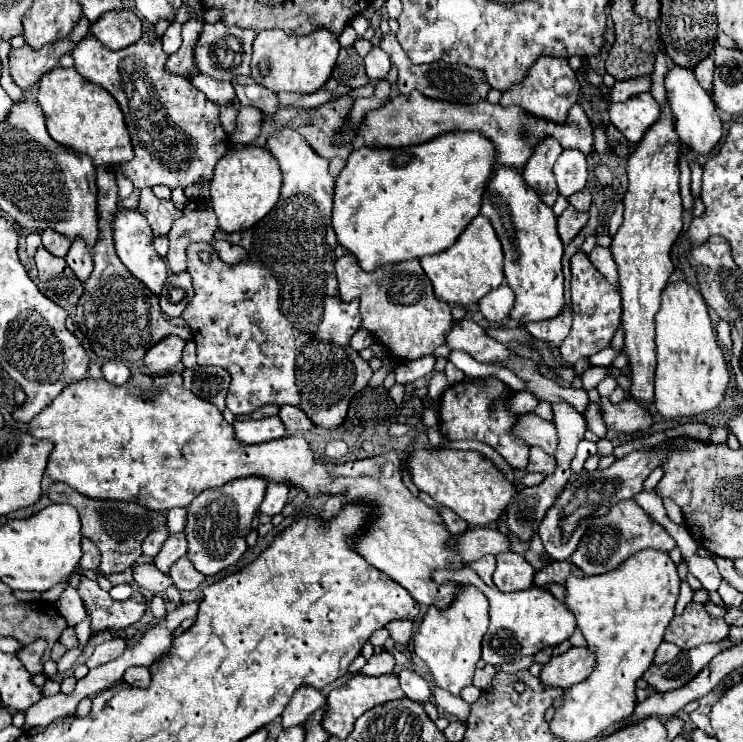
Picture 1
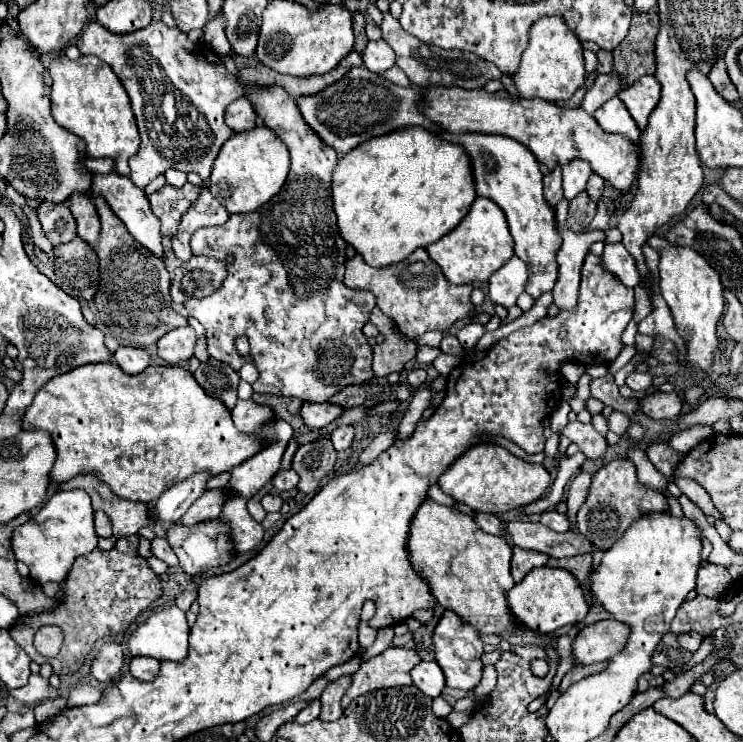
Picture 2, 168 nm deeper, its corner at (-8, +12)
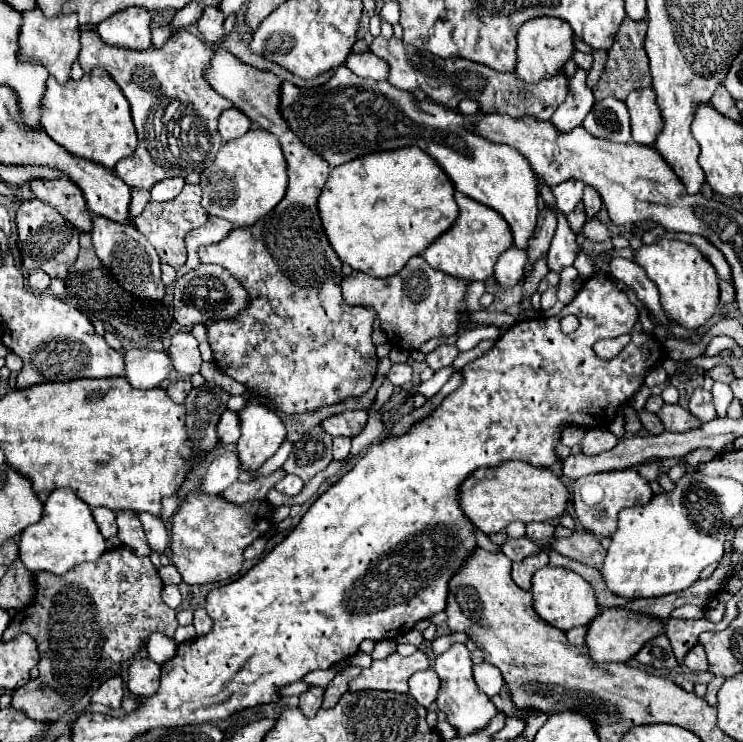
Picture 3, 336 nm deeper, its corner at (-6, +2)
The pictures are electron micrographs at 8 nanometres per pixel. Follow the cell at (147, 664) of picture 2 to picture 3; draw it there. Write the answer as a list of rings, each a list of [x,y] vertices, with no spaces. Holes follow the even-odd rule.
[[[134,660],[128,668],[128,690],[134,696],[152,696],[158,690],[160,666],[156,662]]]

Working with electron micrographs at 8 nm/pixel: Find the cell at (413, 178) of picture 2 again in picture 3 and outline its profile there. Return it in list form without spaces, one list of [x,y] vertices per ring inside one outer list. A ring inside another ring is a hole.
[[[404,146],[398,150],[384,150],[380,154],[366,154],[336,166],[318,198],[322,226],[334,246],[338,258],[354,270],[370,276],[392,276],[404,268],[412,256],[420,256],[436,238],[452,228],[460,210],[454,200],[454,184],[442,172],[438,162],[418,146]]]

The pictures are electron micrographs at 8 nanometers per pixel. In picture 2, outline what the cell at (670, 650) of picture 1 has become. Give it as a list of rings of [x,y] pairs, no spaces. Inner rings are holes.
[[[690,632],[690,634],[680,634],[678,636],[680,646],[684,646],[688,652],[696,652],[700,648],[702,640],[704,640],[704,636],[700,636],[698,632]]]

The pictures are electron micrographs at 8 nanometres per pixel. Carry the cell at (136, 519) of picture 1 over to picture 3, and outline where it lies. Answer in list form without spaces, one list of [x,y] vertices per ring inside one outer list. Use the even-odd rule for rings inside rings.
[[[130,510],[116,512],[116,524],[118,524],[118,540],[122,544],[130,546],[138,556],[150,554],[144,530],[136,512],[130,512]]]

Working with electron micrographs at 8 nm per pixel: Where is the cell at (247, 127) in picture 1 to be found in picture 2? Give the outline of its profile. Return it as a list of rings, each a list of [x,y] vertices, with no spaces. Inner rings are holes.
[[[238,98],[232,104],[228,104],[226,108],[226,124],[234,130],[234,132],[242,132],[242,130],[252,130],[256,124],[256,112],[250,104],[250,100]]]

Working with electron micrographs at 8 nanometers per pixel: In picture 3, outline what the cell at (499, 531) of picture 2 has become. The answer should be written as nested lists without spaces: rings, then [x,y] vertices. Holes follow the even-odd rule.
[[[506,538],[500,546],[500,550],[512,560],[512,562],[520,562],[522,558],[536,554],[538,552],[538,544],[534,544],[532,540],[524,538]]]

